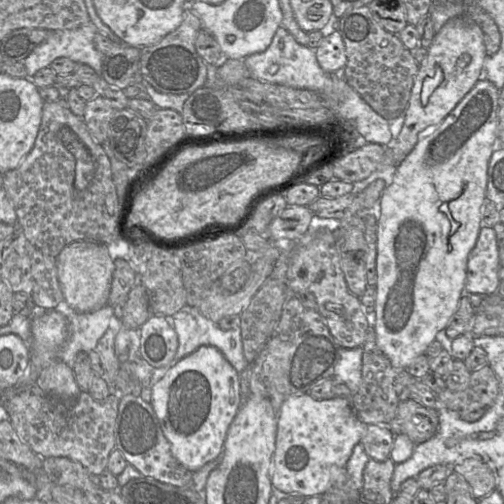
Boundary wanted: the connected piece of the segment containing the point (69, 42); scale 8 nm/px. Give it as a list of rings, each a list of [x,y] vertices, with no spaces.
[[[91,21],[76,29],[50,31],[46,40],[23,61],[27,76],[33,77],[37,71],[60,57],[88,65],[100,75],[103,56],[94,45],[97,33]]]

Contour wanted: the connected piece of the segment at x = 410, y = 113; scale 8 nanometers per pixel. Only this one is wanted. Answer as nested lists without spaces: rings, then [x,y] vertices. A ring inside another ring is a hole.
[[[465,15],[449,20],[435,34],[431,45],[428,47],[426,59],[419,64],[420,67],[414,80],[408,106],[404,112],[402,130],[396,140],[391,139],[391,149],[395,165],[400,164],[425,133],[438,126],[473,88],[479,80],[486,58],[487,54],[482,29],[476,22]]]

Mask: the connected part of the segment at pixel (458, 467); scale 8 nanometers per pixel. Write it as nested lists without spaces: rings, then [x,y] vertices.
[[[469,457],[452,467],[470,486],[473,496],[480,500],[497,488],[497,478],[491,465],[479,457]]]

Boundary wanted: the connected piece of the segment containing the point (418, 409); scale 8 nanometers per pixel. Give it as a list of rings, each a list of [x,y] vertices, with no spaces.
[[[412,399],[400,401],[397,413],[388,427],[394,435],[405,434],[418,445],[431,439],[438,430],[438,412]]]

